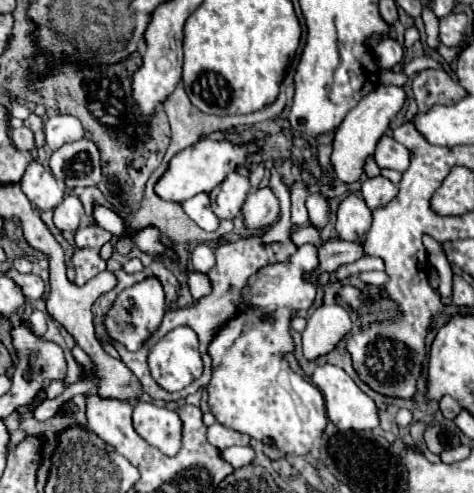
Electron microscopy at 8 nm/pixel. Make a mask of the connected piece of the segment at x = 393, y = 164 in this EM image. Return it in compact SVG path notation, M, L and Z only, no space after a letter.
M384 134L376 146L374 160L378 168L392 168L392 170L404 172L410 164L410 152L400 142Z

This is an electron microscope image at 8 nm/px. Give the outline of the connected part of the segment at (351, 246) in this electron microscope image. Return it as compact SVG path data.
M328 240L326 244L320 246L318 256L320 256L320 266L312 274L312 280L314 282L318 280L318 276L322 272L334 272L342 264L350 264L350 262L360 260L364 256L364 252L362 252L362 246L360 244L344 242L344 240Z

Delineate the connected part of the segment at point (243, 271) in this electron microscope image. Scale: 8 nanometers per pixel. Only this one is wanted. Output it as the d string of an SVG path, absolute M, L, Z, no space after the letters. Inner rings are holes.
M272 174L272 178L270 178L268 184L270 184L270 188L276 192L276 196L278 196L278 200L280 200L280 206L282 206L280 220L278 220L274 226L270 226L262 236L242 238L242 240L238 240L238 242L224 242L224 244L220 244L220 246L216 248L216 264L214 264L214 268L208 272L208 278L212 280L212 292L210 292L208 296L204 296L204 300L194 302L194 306L168 310L168 312L164 314L164 320L162 320L160 328L144 342L144 346L142 346L138 352L128 352L120 342L112 342L112 346L114 346L114 348L118 350L118 354L120 354L120 360L124 360L124 364L126 364L128 368L132 368L132 372L134 372L136 376L140 376L140 382L142 382L142 386L144 386L144 392L150 392L150 398L152 398L152 400L164 400L164 402L180 400L180 398L184 398L186 394L190 394L190 392L195 393L200 388L205 388L209 384L212 377L212 360L210 356L206 354L206 346L208 346L210 340L214 338L216 330L218 330L226 320L230 320L240 308L244 308L244 306L240 304L240 292L242 292L244 284L248 282L248 278L250 278L252 274L258 272L258 268L262 268L262 266L266 266L266 264L274 264L274 262L286 262L288 256L296 252L296 246L290 242L290 192L288 192L288 188L282 184L282 180L278 178L278 174ZM174 326L190 326L190 328L196 332L199 340L199 351L202 360L204 360L202 376L193 381L192 384L190 384L186 390L182 390L182 392L166 392L166 390L162 390L162 388L152 380L150 370L148 370L148 364L146 364L146 356L148 356L148 352L152 350L152 346L154 346L164 334L168 334Z

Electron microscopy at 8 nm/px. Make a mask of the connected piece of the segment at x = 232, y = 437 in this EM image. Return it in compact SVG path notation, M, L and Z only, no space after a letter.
M216 422L216 424L212 424L208 428L208 442L212 446L216 446L218 450L224 450L224 448L234 446L234 444L248 446L250 444L250 438L246 434L240 434L236 430L230 430L230 428L226 428L226 426L222 426L222 424Z

